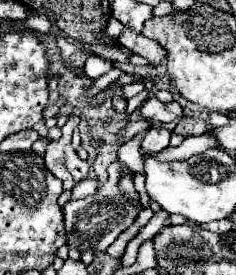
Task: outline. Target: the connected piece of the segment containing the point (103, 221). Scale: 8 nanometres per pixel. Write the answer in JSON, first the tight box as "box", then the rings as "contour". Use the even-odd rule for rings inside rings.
{"box":[62,161,142,253],"contour":[[[114,161],[108,167],[106,183],[94,195],[84,197],[84,199],[72,199],[64,205],[62,213],[64,213],[64,231],[66,231],[68,247],[76,247],[80,253],[84,253],[86,249],[104,253],[116,241],[116,237],[134,223],[134,219],[142,211],[142,203],[138,203],[138,209],[134,209],[134,205],[126,201],[126,195],[118,189],[118,181],[122,175],[134,177],[134,173],[122,161]]]}

